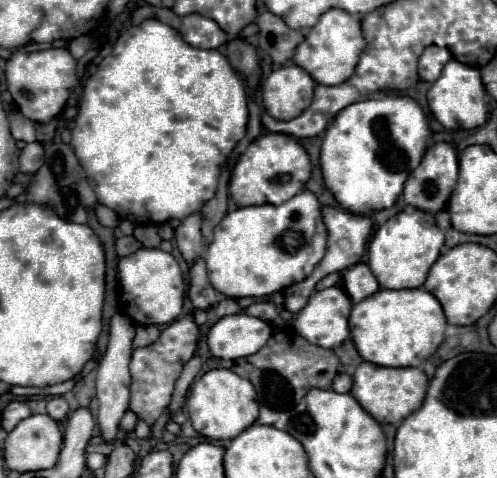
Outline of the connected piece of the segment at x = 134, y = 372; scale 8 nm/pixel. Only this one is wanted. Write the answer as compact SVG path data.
M191 316L179 318L173 324L169 324L157 342L145 346L145 348L135 348L133 352L133 360L131 360L131 404L129 408L143 418L147 424L153 424L163 410L169 406L171 402L171 394L173 394L173 386L177 376L183 370L183 364L195 354L195 346L197 346L197 334L199 328L193 322Z

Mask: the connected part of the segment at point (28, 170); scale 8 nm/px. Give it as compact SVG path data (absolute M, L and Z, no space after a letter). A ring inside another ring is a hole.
M39 142L27 144L19 156L19 170L23 174L35 174L43 164L43 146Z

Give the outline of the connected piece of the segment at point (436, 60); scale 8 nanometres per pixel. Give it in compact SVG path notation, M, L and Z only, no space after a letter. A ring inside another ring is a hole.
M437 46L425 48L425 52L419 58L419 78L425 82L437 80L437 76L441 76L441 70L449 60L451 52L447 48L437 48Z

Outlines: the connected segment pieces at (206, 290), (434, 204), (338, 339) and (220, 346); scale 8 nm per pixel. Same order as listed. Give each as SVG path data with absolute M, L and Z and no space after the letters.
M197 258L191 264L189 276L191 276L189 298L191 298L193 306L201 308L201 310L213 308L219 302L219 298L217 298L217 292L211 288L211 284L207 280L207 270L205 270L205 260L203 258Z
M437 142L433 144L421 164L413 170L413 176L409 176L407 180L407 196L403 192L403 200L419 210L425 210L425 212L439 212L445 208L453 188L455 188L455 182L457 182L457 176L459 176L459 164L457 164L457 154L455 154L455 148L447 142Z
M337 286L315 292L309 304L295 316L293 328L307 342L321 348L337 348L349 338L347 318L351 312L351 300Z
M233 314L211 326L207 344L215 358L237 360L261 350L271 334L273 328L267 322L247 314Z

